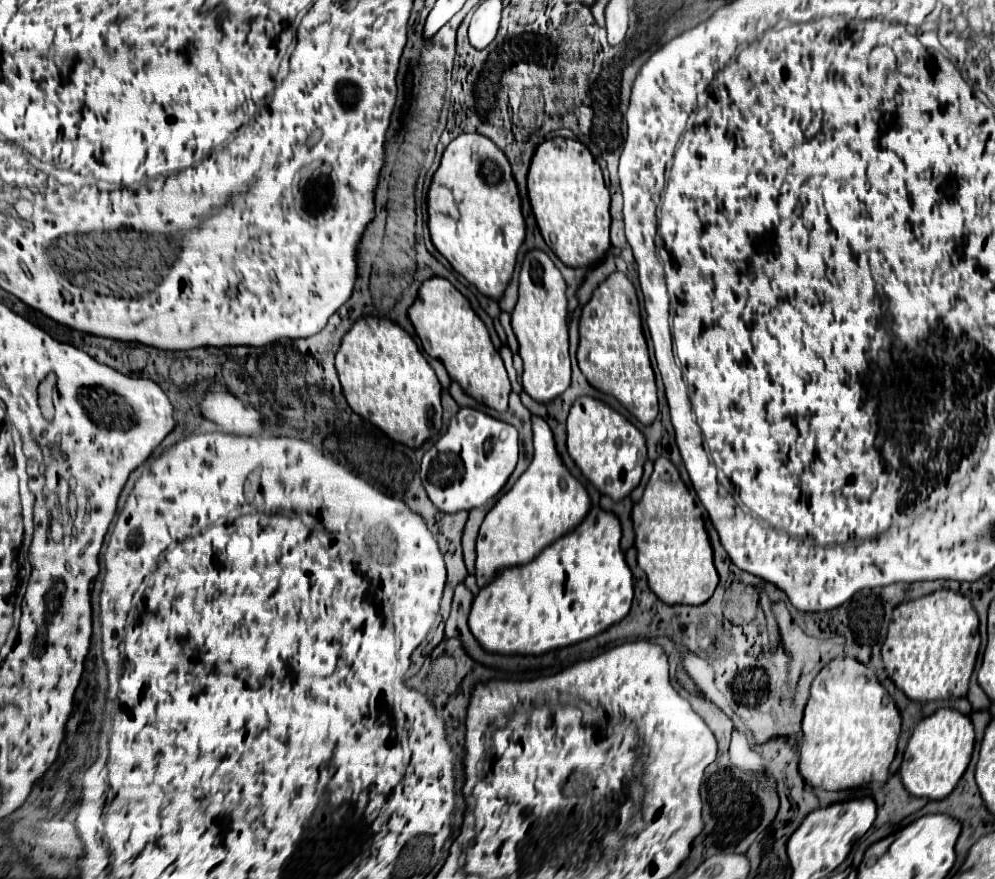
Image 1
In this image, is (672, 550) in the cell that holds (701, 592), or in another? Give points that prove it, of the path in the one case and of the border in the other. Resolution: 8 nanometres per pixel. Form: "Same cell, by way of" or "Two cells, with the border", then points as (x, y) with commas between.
Same cell, by way of (674, 563)

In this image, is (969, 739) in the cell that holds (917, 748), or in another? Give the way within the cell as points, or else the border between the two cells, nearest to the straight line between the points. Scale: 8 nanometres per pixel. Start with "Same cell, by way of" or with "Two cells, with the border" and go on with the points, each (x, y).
Same cell, by way of (927, 735), (951, 748)

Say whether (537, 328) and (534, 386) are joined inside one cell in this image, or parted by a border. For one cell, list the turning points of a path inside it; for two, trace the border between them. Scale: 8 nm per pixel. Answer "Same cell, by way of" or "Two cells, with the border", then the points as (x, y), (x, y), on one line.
Same cell, by way of (541, 347), (535, 385)

